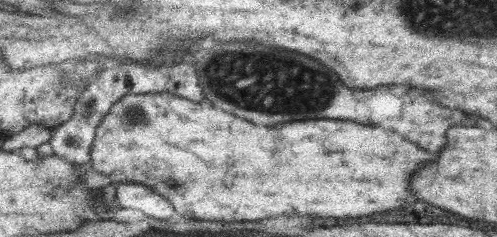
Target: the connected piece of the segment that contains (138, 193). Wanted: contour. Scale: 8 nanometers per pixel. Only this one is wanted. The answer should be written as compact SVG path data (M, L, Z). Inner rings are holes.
M118 183L116 200L124 209L139 209L147 218L167 220L176 213L174 207L150 187L136 183Z

